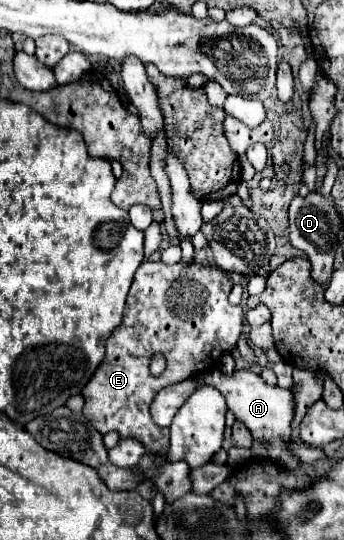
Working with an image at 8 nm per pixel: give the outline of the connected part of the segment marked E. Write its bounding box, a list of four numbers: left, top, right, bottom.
[81,261,243,433]

